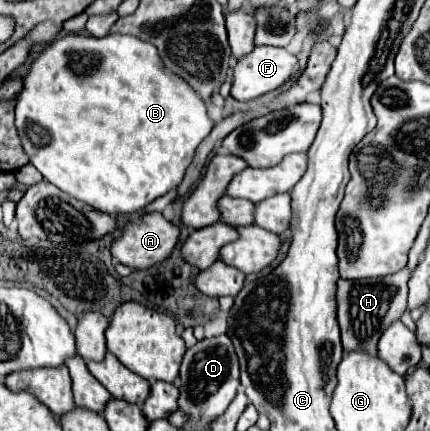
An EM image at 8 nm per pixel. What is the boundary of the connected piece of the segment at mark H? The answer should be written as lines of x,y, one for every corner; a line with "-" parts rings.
402,269
394,275
382,279
360,279
360,281
338,281
338,321
342,331
344,351
366,351
376,355
378,339
382,331
402,317
406,311
406,295
408,295
408,279
412,271

